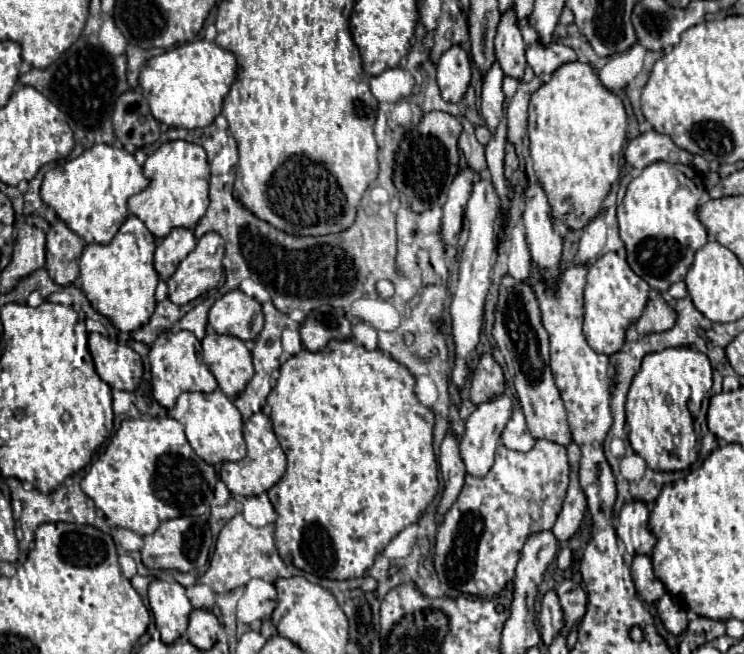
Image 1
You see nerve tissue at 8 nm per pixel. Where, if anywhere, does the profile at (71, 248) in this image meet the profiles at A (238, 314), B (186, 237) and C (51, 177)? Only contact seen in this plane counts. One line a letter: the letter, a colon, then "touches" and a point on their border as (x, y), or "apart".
A: apart
B: apart
C: touches (71, 230)

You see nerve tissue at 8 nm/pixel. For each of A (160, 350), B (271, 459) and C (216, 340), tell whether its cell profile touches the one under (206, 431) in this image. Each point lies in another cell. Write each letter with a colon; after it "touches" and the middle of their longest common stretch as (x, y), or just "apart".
A: touches (192, 391)
B: touches (245, 445)
C: touches (225, 394)

